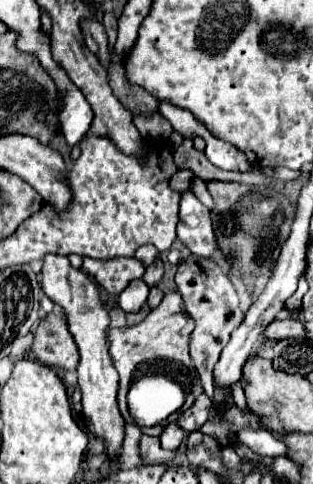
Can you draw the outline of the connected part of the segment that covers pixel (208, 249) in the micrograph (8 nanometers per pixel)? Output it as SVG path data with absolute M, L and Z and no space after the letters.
M186 189L180 197L180 221L176 235L192 253L198 253L202 257L218 257L214 249L210 213L190 189Z

